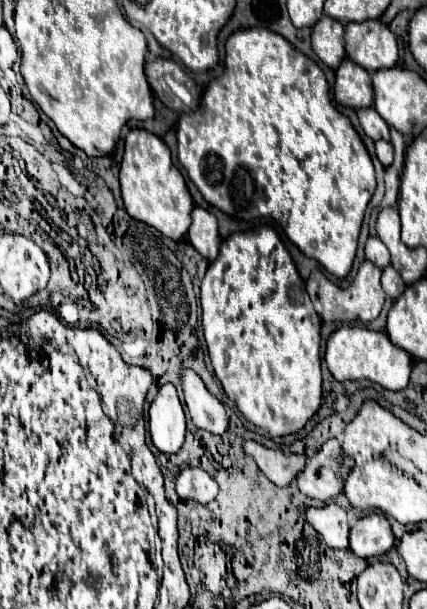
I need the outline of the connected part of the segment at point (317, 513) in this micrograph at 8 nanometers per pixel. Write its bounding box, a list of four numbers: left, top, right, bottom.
[306,503,348,549]

